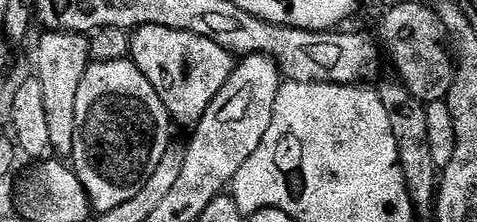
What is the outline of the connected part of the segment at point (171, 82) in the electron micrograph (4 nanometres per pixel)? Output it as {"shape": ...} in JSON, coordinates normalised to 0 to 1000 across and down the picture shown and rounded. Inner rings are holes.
{"shape":[[[304,113],[273,144],[275,279],[296,311],[296,329],[321,383],[329,437],[346,473],[369,559],[390,581],[407,577],[417,532],[438,491],[447,437],[480,365],[486,320],[497,297],[495,252],[472,225],[455,185],[421,167],[413,149],[354,131],[338,113]]]}

